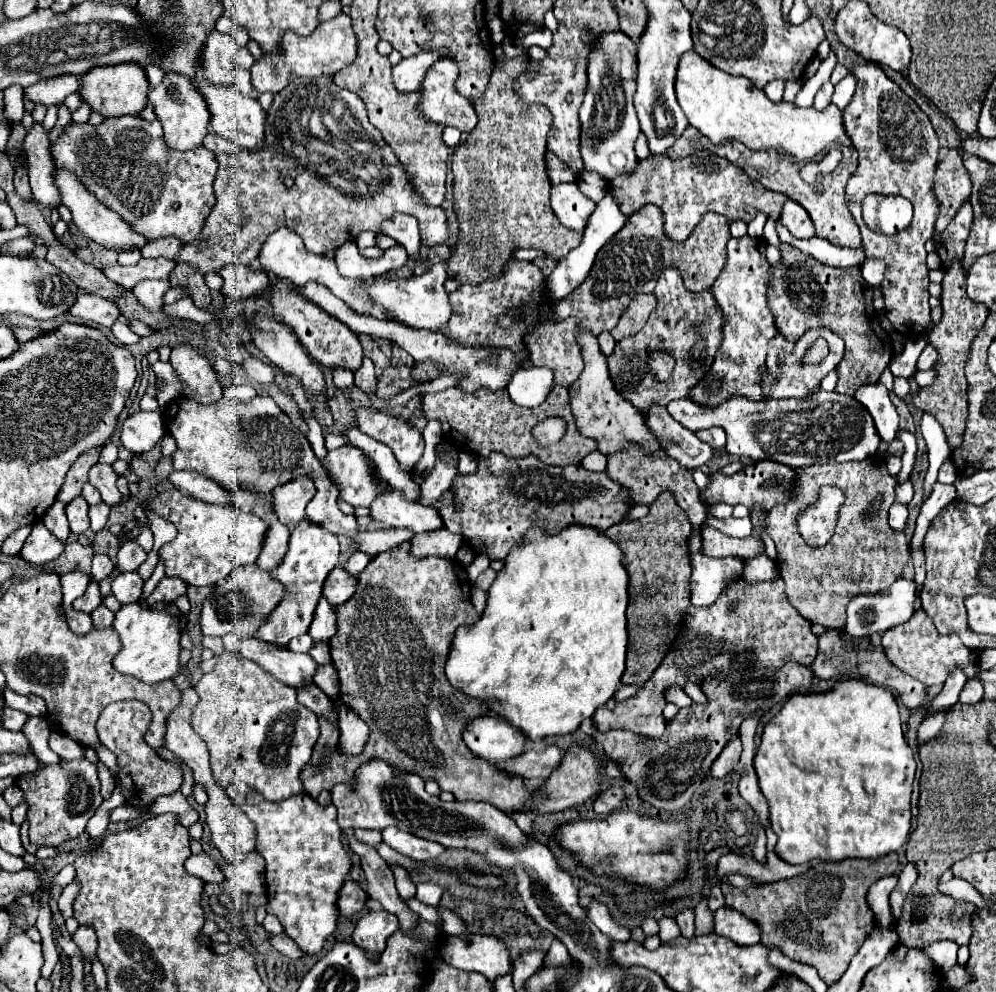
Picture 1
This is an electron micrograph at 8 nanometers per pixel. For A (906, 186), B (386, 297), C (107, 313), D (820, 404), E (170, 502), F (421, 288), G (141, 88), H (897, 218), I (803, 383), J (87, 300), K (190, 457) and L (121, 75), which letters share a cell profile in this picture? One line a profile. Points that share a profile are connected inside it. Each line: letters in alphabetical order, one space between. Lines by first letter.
A
B F
C J
D
E
G L
H
I
K

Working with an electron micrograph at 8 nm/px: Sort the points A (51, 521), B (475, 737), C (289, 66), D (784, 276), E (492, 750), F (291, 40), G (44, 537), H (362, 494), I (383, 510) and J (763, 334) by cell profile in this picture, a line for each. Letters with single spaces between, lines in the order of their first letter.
A
B E
C F
D
G
H
I
J

